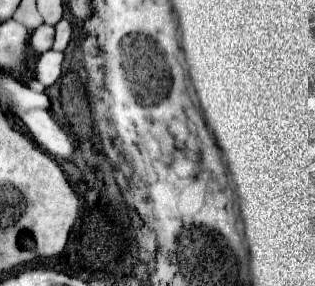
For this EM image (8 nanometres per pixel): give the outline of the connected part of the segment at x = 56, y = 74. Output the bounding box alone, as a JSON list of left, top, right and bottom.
[34,51,64,87]

